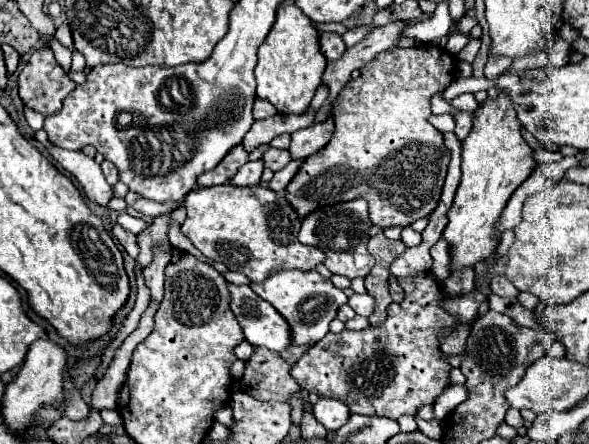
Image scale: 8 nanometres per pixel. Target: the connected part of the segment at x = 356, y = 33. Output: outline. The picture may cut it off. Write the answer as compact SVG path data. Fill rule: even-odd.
M370 24L370 26L356 26L356 28L346 30L346 32L342 34L342 40L344 40L344 42L346 42L346 46L350 48L350 46L358 44L360 40L364 40L372 30L374 30L374 26L372 26L372 24Z

